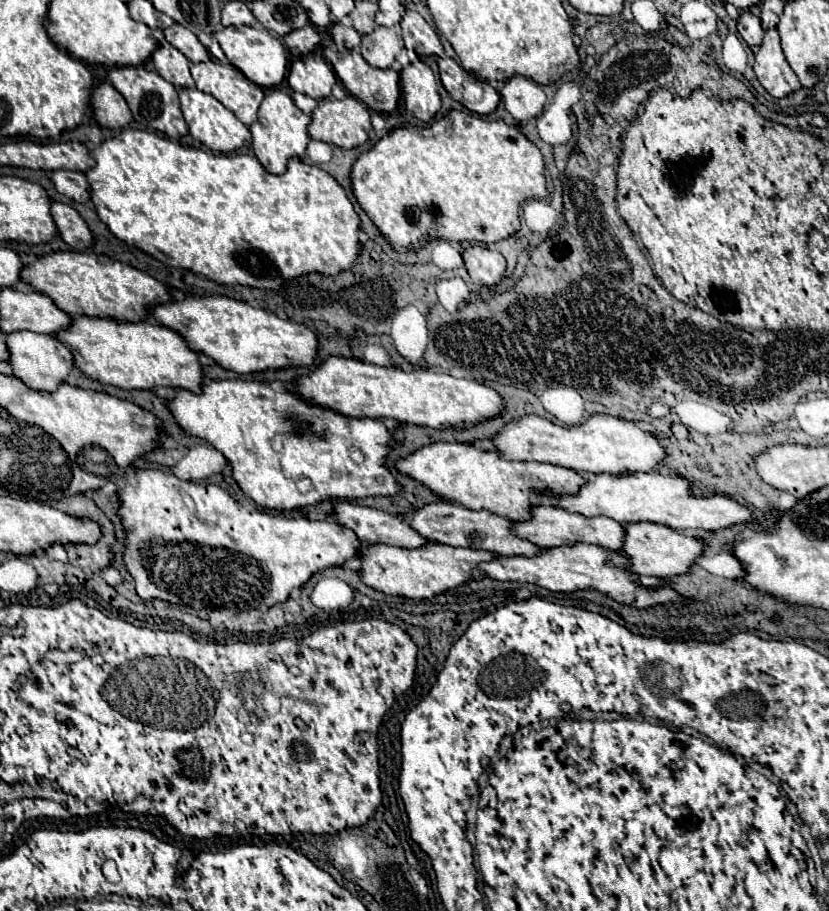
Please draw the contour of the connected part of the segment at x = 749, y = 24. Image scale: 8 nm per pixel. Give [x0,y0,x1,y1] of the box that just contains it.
[737,11,765,49]

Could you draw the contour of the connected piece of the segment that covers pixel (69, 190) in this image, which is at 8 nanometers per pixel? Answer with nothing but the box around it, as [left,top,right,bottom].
[51,169,89,203]

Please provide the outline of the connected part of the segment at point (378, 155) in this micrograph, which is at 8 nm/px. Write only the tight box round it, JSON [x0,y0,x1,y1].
[351,111,547,253]

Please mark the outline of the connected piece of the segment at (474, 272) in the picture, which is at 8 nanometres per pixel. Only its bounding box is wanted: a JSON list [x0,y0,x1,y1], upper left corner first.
[463,245,505,285]

